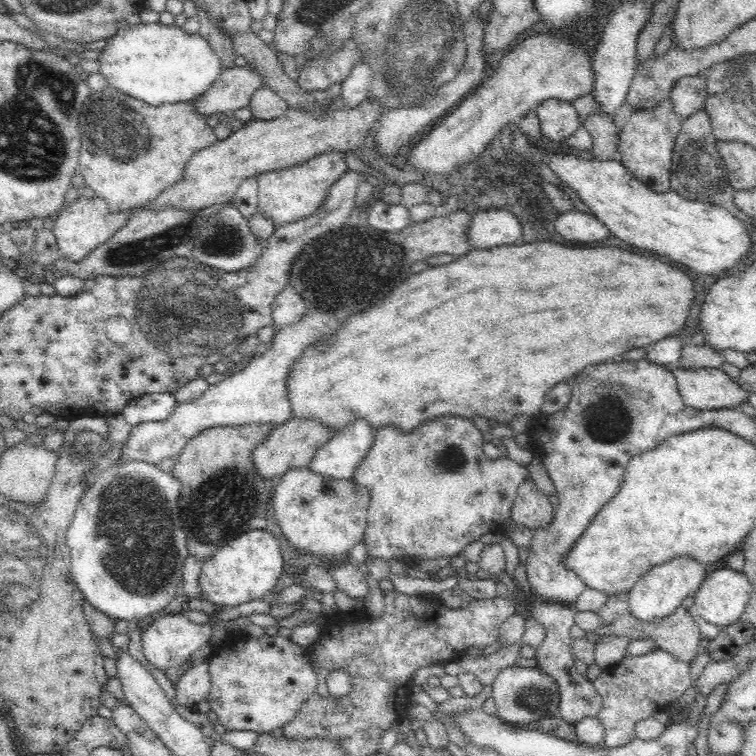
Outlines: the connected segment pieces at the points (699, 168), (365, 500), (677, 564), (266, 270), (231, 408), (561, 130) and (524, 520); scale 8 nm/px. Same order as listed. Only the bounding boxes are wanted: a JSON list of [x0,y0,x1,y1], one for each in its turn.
[[670,108,746,220],[272,465,371,563],[627,557,706,621],[220,170,366,336],[118,308,344,465],[536,98,580,141],[511,476,555,531]]

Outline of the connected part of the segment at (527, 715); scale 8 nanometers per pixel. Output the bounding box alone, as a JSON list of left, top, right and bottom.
[492,666,560,724]

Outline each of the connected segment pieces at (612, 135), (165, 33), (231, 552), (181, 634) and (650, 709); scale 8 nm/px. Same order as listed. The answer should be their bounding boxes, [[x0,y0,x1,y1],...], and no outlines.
[[582,111,618,160],[98,20,226,106],[198,529,284,606],[142,613,220,672],[592,649,693,746]]

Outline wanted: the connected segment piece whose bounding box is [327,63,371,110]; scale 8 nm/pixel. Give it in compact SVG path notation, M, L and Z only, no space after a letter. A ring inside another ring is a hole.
M354 64L350 74L341 82L341 92L327 106L332 110L354 108L367 99L367 90L371 83L371 70L367 64Z

